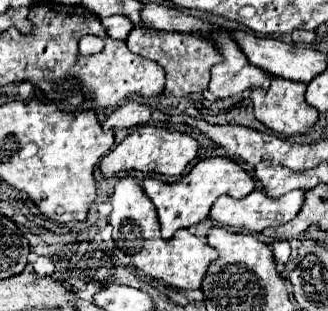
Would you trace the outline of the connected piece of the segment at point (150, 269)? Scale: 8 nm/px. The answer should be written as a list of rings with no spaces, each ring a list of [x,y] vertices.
[[[131,177],[117,181],[111,203],[113,213],[109,215],[109,225],[113,227],[113,241],[129,257],[133,267],[179,291],[201,289],[201,281],[209,265],[217,259],[217,251],[209,247],[205,237],[197,237],[189,229],[181,229],[173,235],[173,239],[165,241],[159,233],[155,205],[149,201],[149,197],[145,197],[141,185]]]

